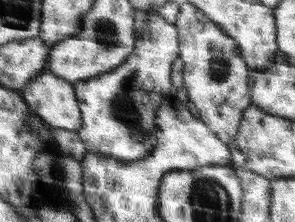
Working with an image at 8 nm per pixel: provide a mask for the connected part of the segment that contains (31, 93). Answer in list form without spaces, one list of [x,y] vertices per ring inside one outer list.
[[[49,70],[32,80],[21,92],[31,111],[48,125],[72,131],[83,128],[83,109],[71,81]]]

